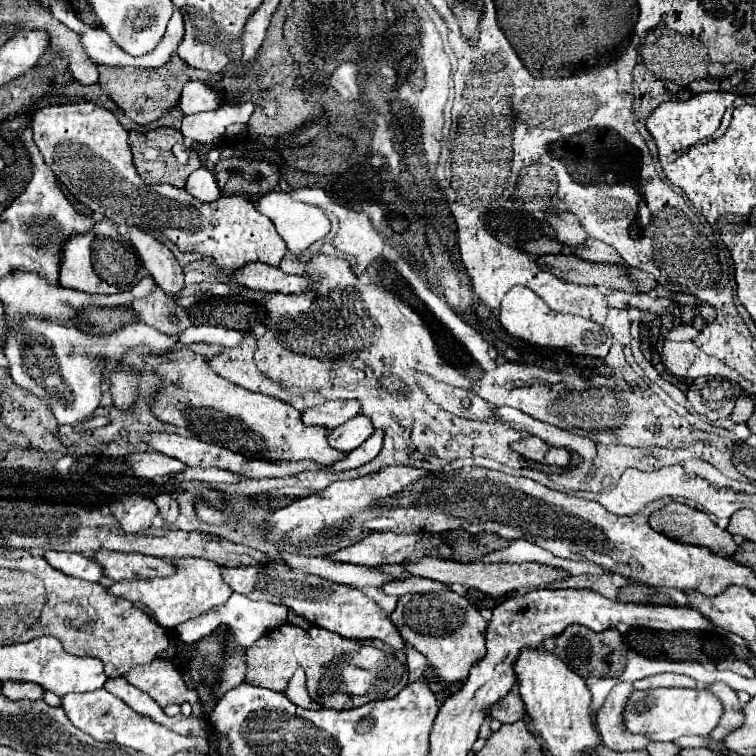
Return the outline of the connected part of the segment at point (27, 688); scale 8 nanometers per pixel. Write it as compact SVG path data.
M2 681L2 695L10 701L20 701L20 699L42 699L42 689L32 683L22 683L22 681Z

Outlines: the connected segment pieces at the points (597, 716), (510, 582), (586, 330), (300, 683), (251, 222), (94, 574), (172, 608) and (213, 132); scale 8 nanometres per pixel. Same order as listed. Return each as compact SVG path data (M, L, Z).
M618 683L604 705L594 713L594 725L604 745L614 751L642 751L648 747L650 739L644 735L634 735L624 725L624 705L632 693L632 683Z
M424 557L418 563L412 563L406 567L406 571L410 575L418 575L418 577L428 577L440 583L460 583L460 585L468 585L474 587L490 597L500 597L506 593L512 593L516 589L522 587L542 587L546 583L552 583L556 579L568 577L570 573L558 567L550 567L550 565L540 565L540 563L482 563L482 561L472 561L472 563L460 563L460 561L444 561L444 559L436 559L436 557Z
M512 287L500 305L500 323L502 327L518 339L524 339L534 345L542 347L568 347L576 355L588 355L588 357L606 357L610 349L610 333L604 331L598 323L576 317L576 315L562 315L554 313L536 293L532 293L528 287Z
M298 669L296 675L290 679L286 697L288 697L292 703L296 703L298 707L302 707L302 709L322 709L320 703L314 703L314 701L308 697L306 687L304 687L304 673L302 673L302 669Z
M70 103L70 105L46 105L40 107L32 115L32 129L34 129L34 143L38 145L46 165L56 173L56 177L68 187L68 191L86 207L94 211L96 217L110 219L118 225L138 225L148 229L150 233L166 235L174 241L182 251L198 251L204 257L216 261L218 269L240 269L250 261L264 261L270 265L278 265L286 253L286 245L276 233L272 221L258 213L250 201L242 195L228 195L220 197L216 203L200 203L186 189L178 189L172 185L144 185L134 169L132 153L128 147L128 133L118 123L114 113L94 103Z
M46 551L44 559L56 569L66 573L68 577L84 579L84 581L98 581L102 577L102 569L82 553L60 553L60 551Z
M180 557L174 559L174 575L148 577L148 579L122 579L112 583L108 587L108 593L128 599L132 603L146 605L162 627L174 629L176 625L194 619L212 607L222 605L232 595L232 589L224 583L222 567L216 565L214 561L200 557Z
M244 103L240 107L236 105L222 105L216 111L204 111L204 113L194 113L194 115L184 115L182 117L182 135L190 137L200 143L214 141L224 135L226 125L230 123L246 123L254 111L254 103Z

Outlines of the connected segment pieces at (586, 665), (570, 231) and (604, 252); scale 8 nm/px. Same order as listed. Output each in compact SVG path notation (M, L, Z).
M568 625L560 635L548 637L542 647L546 651L558 653L558 657L580 677L618 677L624 671L626 665L626 645L622 643L622 637L616 629L606 629L602 633L590 631L582 625Z
M552 211L552 213L548 213L546 223L554 229L554 237L564 245L576 247L576 245L582 245L588 239L586 231L580 227L578 219L572 213Z
M590 239L582 247L576 247L574 255L580 259L586 259L586 261L594 261L594 263L622 263L616 249L598 239Z

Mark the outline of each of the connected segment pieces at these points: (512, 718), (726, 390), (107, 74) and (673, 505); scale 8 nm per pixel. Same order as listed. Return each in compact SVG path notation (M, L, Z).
M508 693L504 699L500 699L496 705L492 705L492 717L498 719L500 723L516 723L524 721L528 727L532 727L532 719L528 717L522 697Z
M700 377L690 385L686 397L698 413L708 417L708 421L718 421L730 417L740 391L742 387L736 381Z
M176 53L164 67L158 69L142 69L142 67L108 67L100 65L100 89L138 125L148 125L160 117L164 117L180 99L180 91L188 81L218 81L218 75L204 73L200 69L192 69L186 65Z
M676 501L666 503L662 509L650 513L648 525L680 543L708 547L718 557L728 557L736 551L736 543L726 529L720 529L704 511Z

